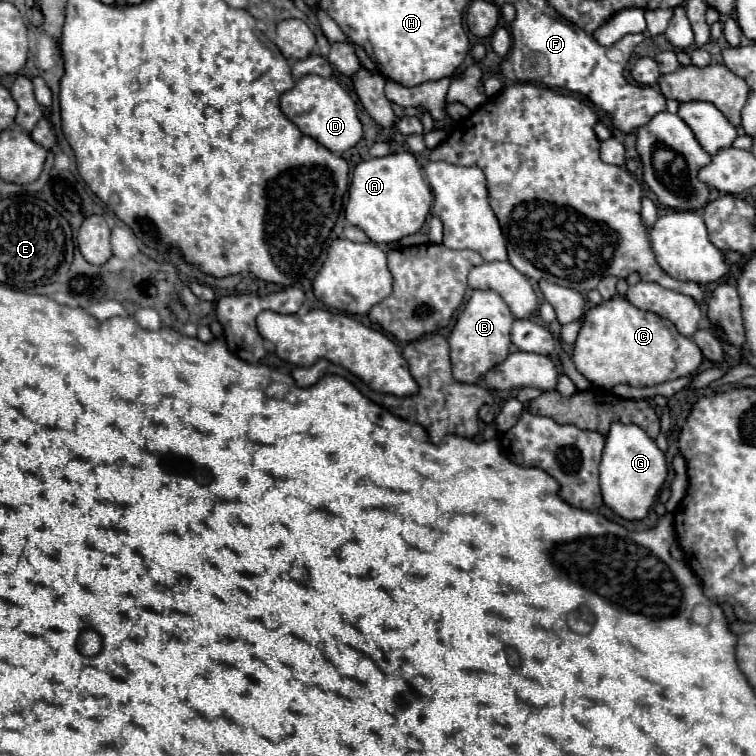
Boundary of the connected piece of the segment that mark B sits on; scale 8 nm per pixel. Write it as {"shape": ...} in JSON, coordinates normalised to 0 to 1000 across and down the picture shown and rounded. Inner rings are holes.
{"shape":[[[630,382],[603,422],[603,430],[593,446],[598,493],[611,507],[630,507],[646,488],[664,480],[675,467],[675,435],[680,419],[664,393],[648,382]]]}

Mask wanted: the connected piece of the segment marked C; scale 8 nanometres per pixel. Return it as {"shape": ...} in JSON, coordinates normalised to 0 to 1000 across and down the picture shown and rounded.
{"shape":[[[825,393],[799,398],[775,414],[757,467],[762,488],[780,507],[799,515],[810,515],[820,507],[865,512],[886,501],[913,499],[926,485],[929,475],[923,456],[918,456],[913,446],[902,446],[884,422],[841,409]]]}

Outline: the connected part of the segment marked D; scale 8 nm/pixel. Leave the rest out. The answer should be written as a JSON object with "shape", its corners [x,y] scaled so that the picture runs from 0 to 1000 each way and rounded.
{"shape":[[[423,99],[399,102],[397,107],[392,107],[389,118],[378,120],[370,128],[370,142],[376,152],[384,160],[389,160],[389,165],[394,165],[394,171],[402,179],[418,184],[439,202],[455,202],[479,184],[479,163],[471,149],[471,136],[439,102],[437,104],[429,104]]]}

